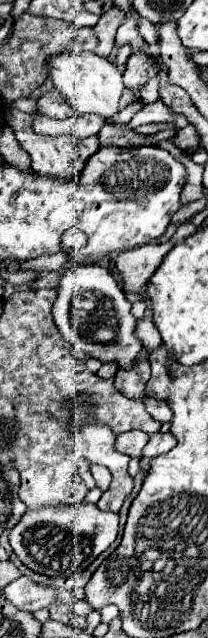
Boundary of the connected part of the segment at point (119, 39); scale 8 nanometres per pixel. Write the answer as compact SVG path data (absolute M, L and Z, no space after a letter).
M127 17L127 19L121 23L121 27L117 29L115 45L121 47L123 43L129 43L129 45L133 47L133 51L147 47L147 43L145 43L145 41L139 37L139 33L137 33L137 23L135 23L135 19L129 19L129 17Z

